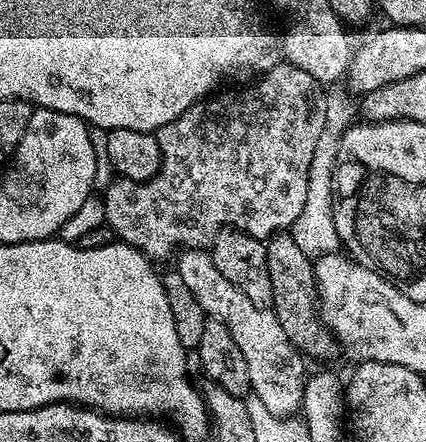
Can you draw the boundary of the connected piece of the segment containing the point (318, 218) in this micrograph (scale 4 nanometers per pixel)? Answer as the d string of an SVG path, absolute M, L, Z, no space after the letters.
M329 99L326 103L325 124L320 138L316 142L316 150L313 151L313 160L309 167L309 184L305 191L305 204L301 214L291 224L289 230L297 247L310 257L320 257L326 253L336 252L341 245L336 231L334 214L334 185L332 175L336 165L337 151L340 149L341 135L354 124L357 117L357 105L351 101L335 101Z

